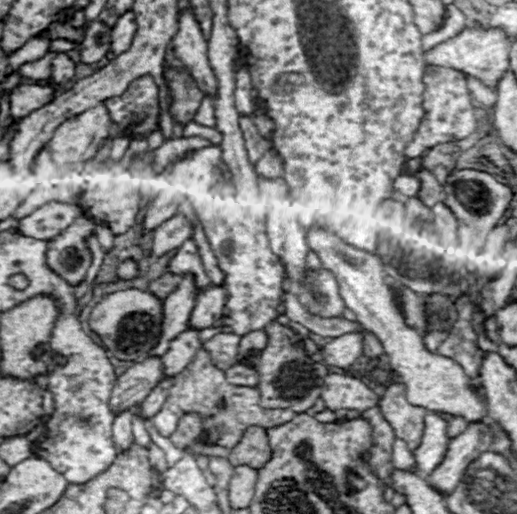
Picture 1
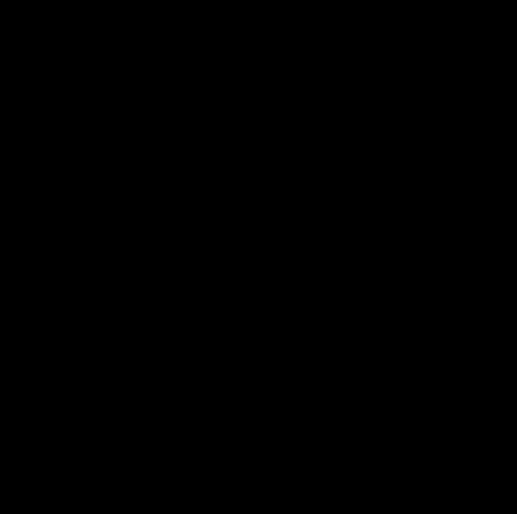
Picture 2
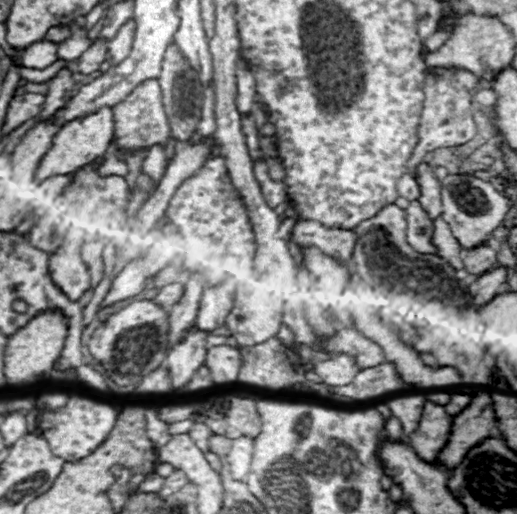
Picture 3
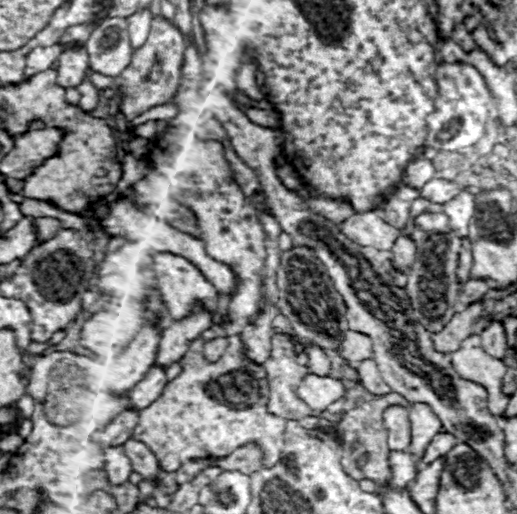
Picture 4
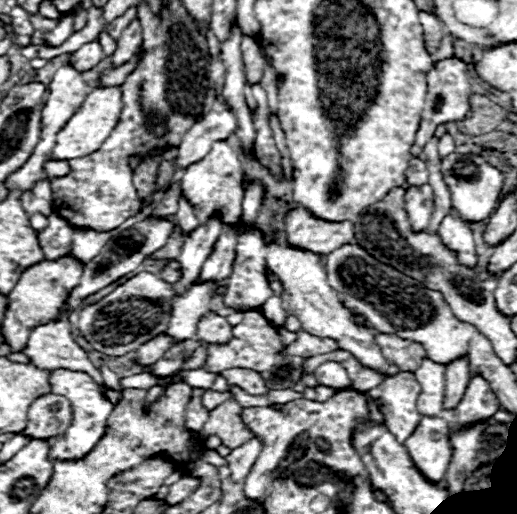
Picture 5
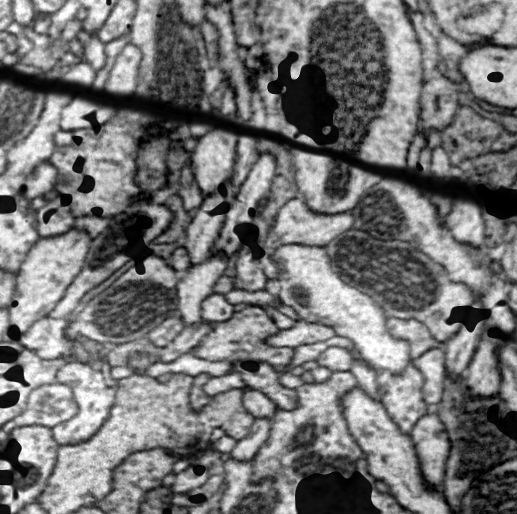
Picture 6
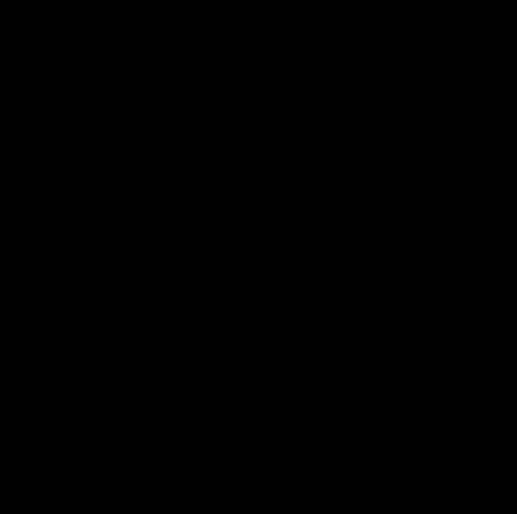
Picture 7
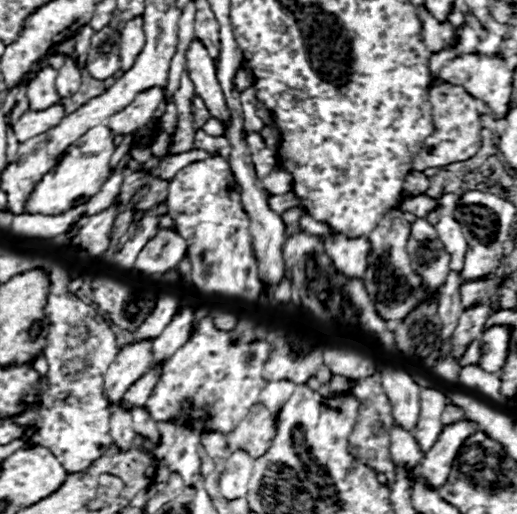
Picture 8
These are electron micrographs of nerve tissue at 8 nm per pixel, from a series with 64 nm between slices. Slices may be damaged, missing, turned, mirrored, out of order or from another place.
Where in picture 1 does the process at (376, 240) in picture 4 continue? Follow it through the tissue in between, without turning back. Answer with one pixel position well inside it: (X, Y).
(364, 233)

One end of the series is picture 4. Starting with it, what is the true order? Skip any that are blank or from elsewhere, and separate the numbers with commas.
4, 8, 1, 3, 5, 6

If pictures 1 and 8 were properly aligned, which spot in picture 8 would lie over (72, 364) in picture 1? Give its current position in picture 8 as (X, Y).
(71, 335)

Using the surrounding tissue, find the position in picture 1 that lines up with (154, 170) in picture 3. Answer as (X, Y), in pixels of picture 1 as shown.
(152, 160)

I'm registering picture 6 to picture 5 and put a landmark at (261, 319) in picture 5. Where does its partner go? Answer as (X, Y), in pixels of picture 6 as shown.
(263, 311)

